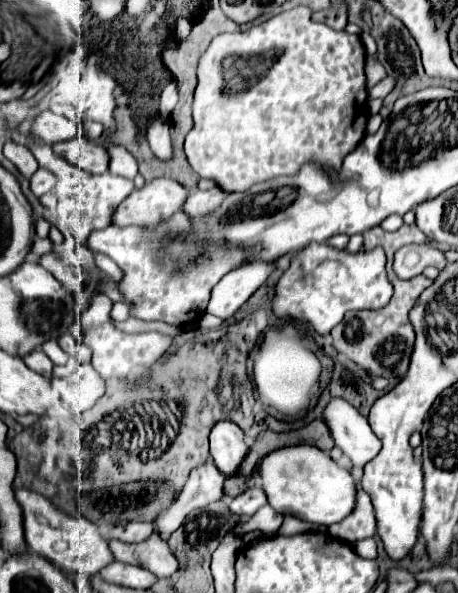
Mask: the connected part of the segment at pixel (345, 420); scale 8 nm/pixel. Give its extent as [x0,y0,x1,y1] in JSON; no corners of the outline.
[323,398,381,468]

